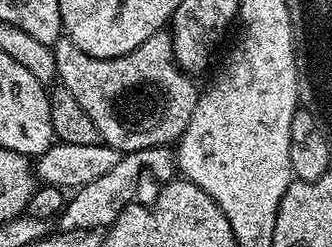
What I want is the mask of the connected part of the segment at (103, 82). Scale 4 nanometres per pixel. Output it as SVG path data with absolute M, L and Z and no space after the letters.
M157 34L146 38L146 42L130 50L128 56L114 58L116 64L100 64L102 58L87 56L73 40L67 38L61 38L56 45L60 47L60 64L56 67L59 83L68 88L74 98L80 96L78 103L82 109L88 108L87 114L92 112L90 119L98 126L103 143L127 154L147 148L162 148L179 141L190 122L190 114L194 114L196 109L198 87L192 81L195 79L176 63L171 35Z

